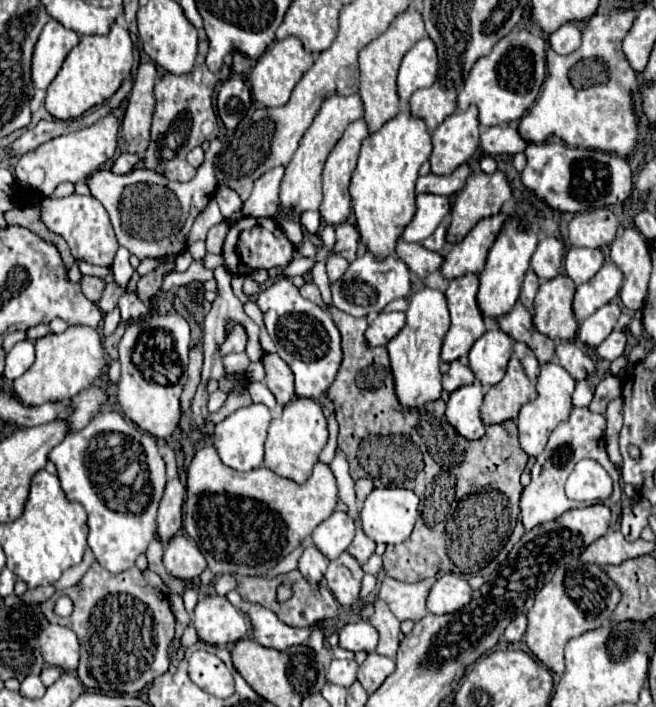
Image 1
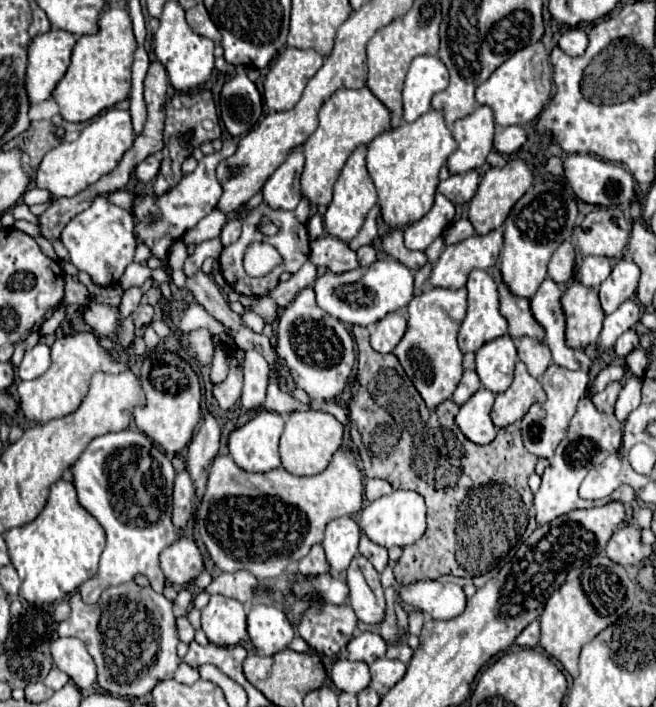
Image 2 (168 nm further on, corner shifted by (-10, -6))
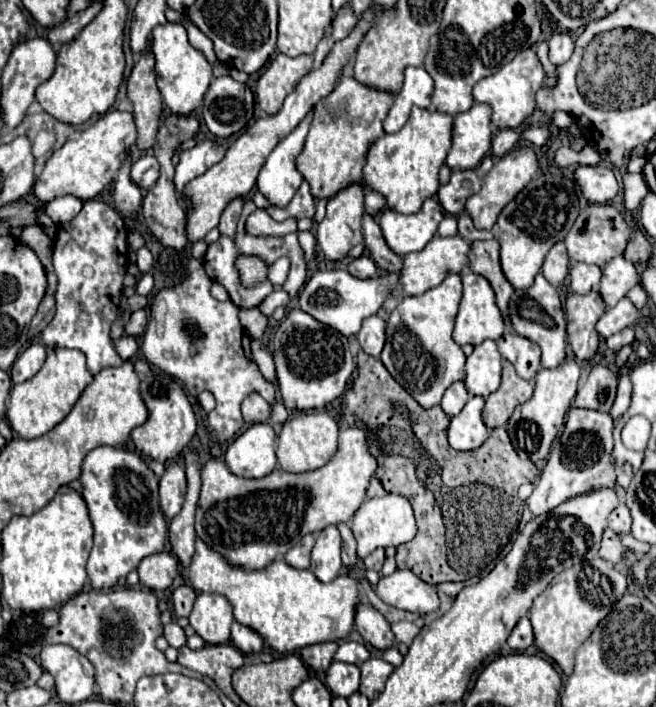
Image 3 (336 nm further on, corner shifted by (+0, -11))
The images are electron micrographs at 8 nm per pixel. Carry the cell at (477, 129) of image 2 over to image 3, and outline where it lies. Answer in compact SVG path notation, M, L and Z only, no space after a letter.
M474 103L468 111L456 115L452 149L448 153L448 167L474 169L486 151L490 149L490 115L492 109L486 103Z

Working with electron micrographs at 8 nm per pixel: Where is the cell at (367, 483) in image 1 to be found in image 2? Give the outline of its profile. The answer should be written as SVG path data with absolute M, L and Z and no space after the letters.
M374 478L374 480L368 480L368 482L366 482L366 498L368 498L368 502L374 502L374 500L378 500L380 496L390 494L390 492L392 492L392 486L390 486L386 480Z

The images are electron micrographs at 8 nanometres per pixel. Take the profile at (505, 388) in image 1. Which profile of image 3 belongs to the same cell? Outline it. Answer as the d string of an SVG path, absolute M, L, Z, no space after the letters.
M504 361L504 371L502 371L502 385L486 399L482 417L486 427L502 427L510 419L512 411L516 405L528 401L532 397L534 389L528 381L520 379L512 367L512 363Z

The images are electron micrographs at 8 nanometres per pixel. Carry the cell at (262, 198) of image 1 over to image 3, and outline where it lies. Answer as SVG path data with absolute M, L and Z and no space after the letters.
M312 111L304 117L304 121L282 139L274 151L268 155L260 175L258 175L258 191L274 205L284 209L302 183L302 175L296 169L296 157L300 155L308 129L312 123Z

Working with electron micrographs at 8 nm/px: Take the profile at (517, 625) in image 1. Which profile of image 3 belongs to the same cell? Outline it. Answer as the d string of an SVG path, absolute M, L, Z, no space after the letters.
M522 617L516 627L512 629L510 637L508 637L508 645L514 651L524 651L534 643L534 633L532 633L532 625L528 617Z

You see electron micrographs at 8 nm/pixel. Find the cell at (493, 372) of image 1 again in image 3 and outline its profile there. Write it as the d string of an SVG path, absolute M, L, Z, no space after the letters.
M484 341L474 347L472 355L466 361L466 387L470 395L488 397L500 387L502 357L494 341Z

